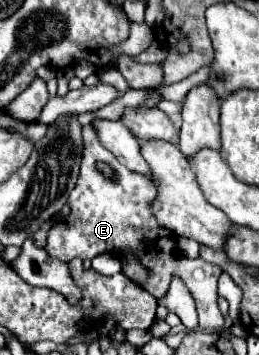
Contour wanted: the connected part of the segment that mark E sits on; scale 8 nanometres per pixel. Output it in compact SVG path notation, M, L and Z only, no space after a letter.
M90 125L82 129L84 137L84 151L82 151L82 165L80 165L80 177L76 181L76 187L70 193L70 215L66 221L56 222L48 231L46 239L46 253L60 259L70 261L74 257L80 259L92 259L100 253L118 253L118 251L132 250L136 257L144 263L144 267L150 271L150 277L142 283L146 291L150 291L156 299L160 299L168 291L168 281L172 275L182 277L182 281L188 285L190 293L196 299L198 309L198 327L202 331L222 331L224 327L224 315L218 309L218 291L216 283L220 277L220 267L206 263L204 259L186 259L186 256L178 254L177 235L160 227L150 213L148 205L156 197L156 187L152 181L142 175L126 169L122 163L116 161L116 157L104 149Z

